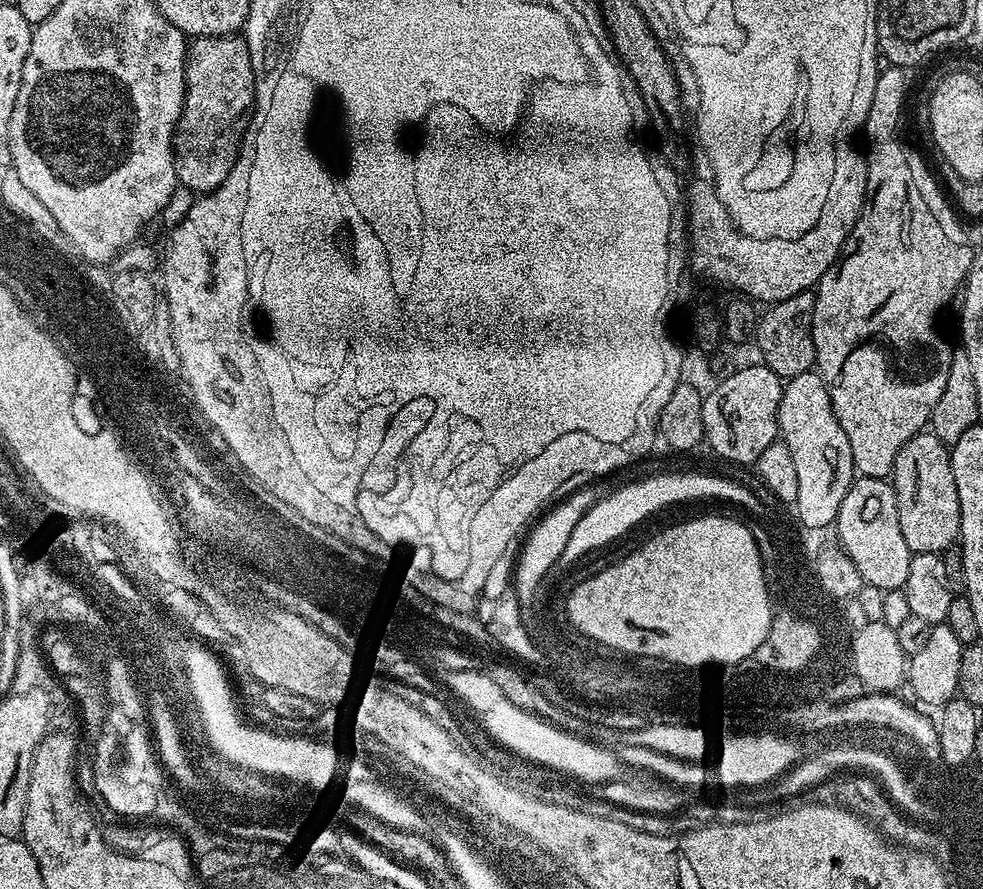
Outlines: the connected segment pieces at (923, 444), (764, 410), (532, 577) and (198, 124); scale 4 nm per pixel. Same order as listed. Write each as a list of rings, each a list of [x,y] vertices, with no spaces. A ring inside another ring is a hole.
[[[919,432],[902,450],[898,450],[898,458],[890,473],[890,483],[896,491],[898,502],[898,526],[902,526],[902,538],[906,538],[906,546],[915,554],[917,552],[945,552],[960,539],[960,503],[958,502],[958,486],[954,486],[954,470],[949,445],[943,444],[933,432]]]
[[[752,362],[748,366],[737,367],[729,377],[716,384],[712,393],[704,396],[702,422],[707,447],[712,447],[722,459],[732,464],[752,466],[766,446],[777,443],[780,430],[778,406],[784,384],[782,378],[766,365]]]
[[[591,482],[584,487],[576,488],[573,492],[565,496],[564,499],[553,504],[531,525],[530,531],[523,537],[522,547],[519,549],[520,557],[516,560],[516,584],[514,591],[517,596],[533,593],[545,582],[544,575],[560,564],[560,555],[565,549],[566,542],[570,539],[570,534],[574,531],[582,516],[594,506],[601,497],[605,495],[606,489],[603,483]]]
[[[243,35],[197,36],[188,44],[188,58],[184,62],[184,105],[172,139],[172,151],[177,181],[183,187],[185,184],[190,191],[196,192],[192,194],[207,194],[226,182],[226,176],[230,174],[239,156],[255,102],[256,74],[252,69],[250,50]]]

